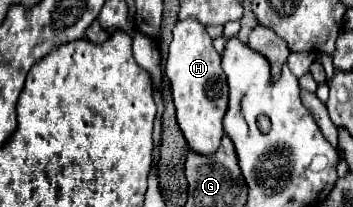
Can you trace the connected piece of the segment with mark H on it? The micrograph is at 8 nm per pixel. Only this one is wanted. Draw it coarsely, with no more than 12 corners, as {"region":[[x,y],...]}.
{"region":[[178,21],[170,79],[194,153],[224,135],[228,83],[204,25]]}

